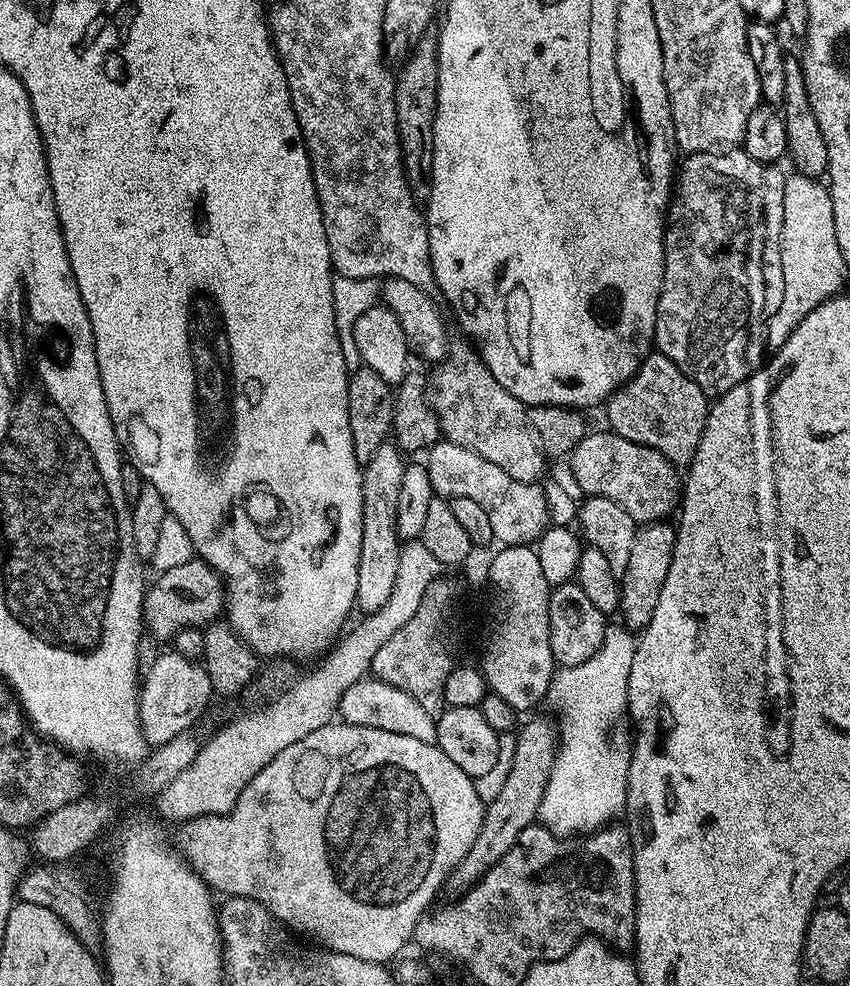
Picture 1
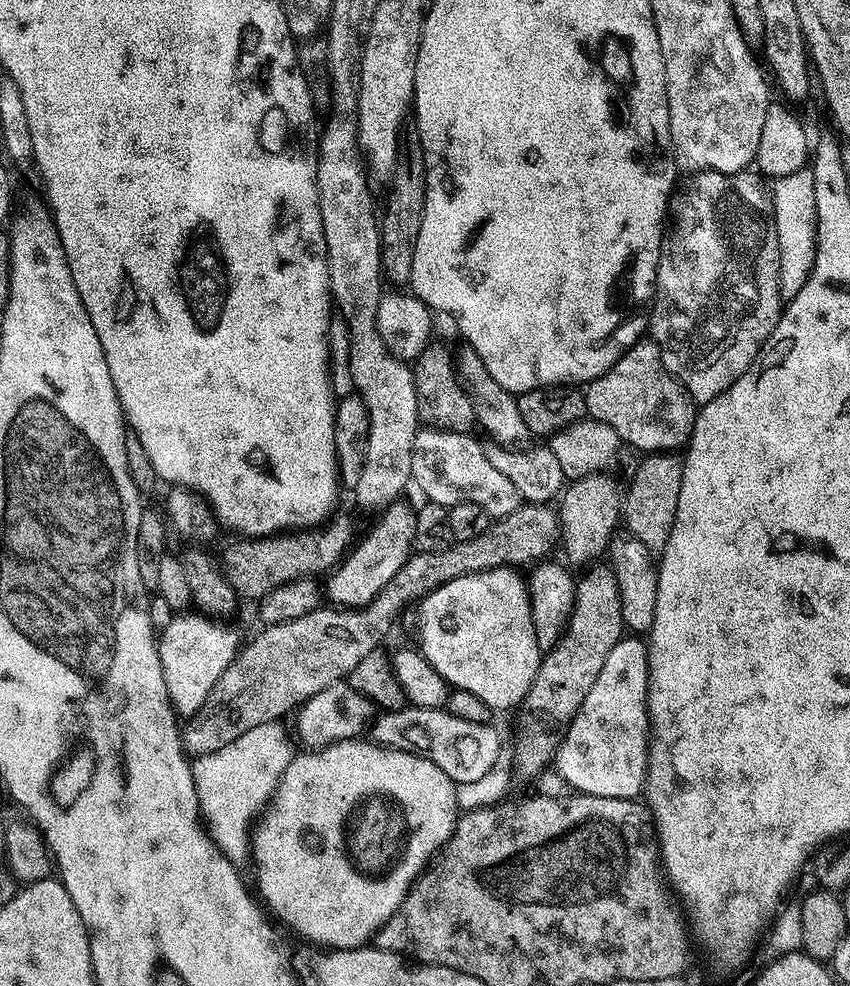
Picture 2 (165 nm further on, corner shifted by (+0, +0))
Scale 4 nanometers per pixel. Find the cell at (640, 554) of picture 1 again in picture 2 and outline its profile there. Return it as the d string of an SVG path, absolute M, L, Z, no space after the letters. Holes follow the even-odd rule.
M653 452L645 455L643 459L644 461L637 466L636 473L633 474L632 481L629 482L628 488L626 484L626 491L622 496L622 524L632 537L638 542L642 542L642 546L646 546L653 550L663 550L666 546L666 542L670 538L670 530L674 530L674 514L678 510L678 490L682 490L682 470L684 469L684 461L679 455L673 454L672 452Z

